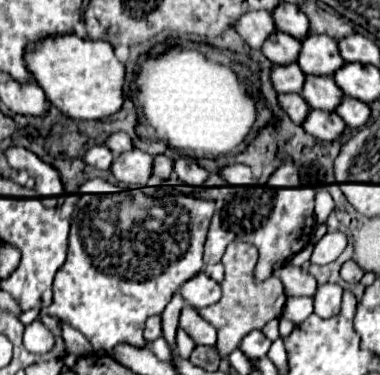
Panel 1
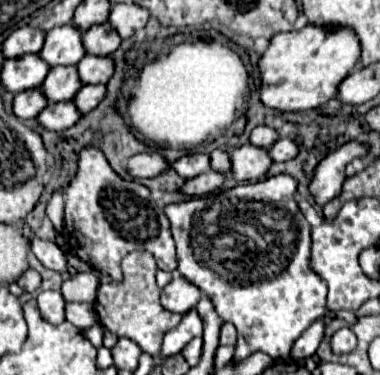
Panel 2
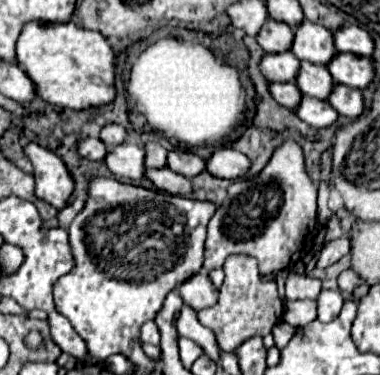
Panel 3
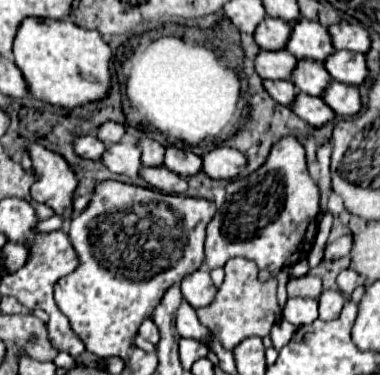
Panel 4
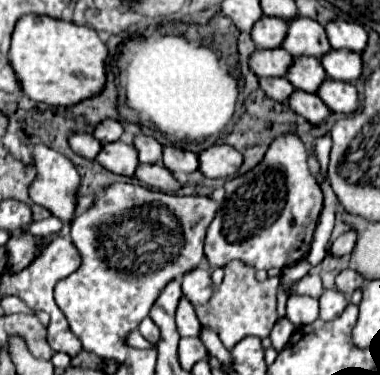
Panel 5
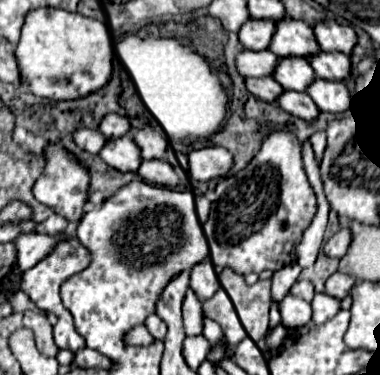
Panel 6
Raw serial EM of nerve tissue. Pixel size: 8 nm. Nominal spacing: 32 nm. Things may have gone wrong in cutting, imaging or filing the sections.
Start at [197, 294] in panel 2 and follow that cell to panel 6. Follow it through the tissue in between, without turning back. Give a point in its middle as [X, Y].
[205, 281]

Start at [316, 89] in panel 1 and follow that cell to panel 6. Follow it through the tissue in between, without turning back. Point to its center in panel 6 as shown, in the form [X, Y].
[293, 73]

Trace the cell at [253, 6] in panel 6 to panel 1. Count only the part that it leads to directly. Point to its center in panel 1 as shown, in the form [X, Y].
[290, 18]

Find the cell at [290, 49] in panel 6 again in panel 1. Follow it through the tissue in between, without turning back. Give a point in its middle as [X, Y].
[320, 56]

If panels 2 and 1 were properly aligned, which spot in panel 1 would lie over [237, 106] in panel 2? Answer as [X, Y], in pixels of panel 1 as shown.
[142, 110]

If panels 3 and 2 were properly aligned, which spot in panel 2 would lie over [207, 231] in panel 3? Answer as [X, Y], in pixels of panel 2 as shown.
[172, 231]

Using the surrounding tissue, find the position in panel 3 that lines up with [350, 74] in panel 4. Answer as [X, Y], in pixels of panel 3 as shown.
[350, 74]

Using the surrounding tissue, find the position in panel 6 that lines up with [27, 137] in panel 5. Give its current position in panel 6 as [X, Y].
[35, 134]

